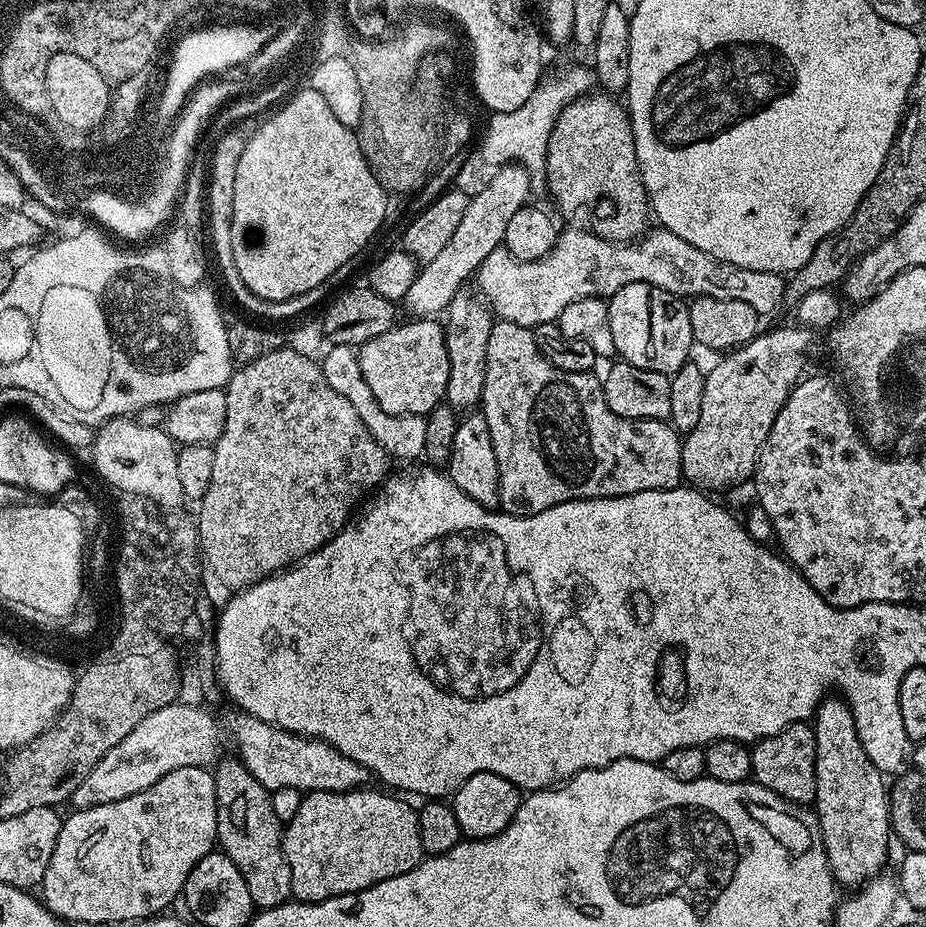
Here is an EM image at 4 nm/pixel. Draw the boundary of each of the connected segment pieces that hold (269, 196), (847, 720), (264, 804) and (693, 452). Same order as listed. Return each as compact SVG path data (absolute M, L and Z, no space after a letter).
M311 86L305 87L305 92L299 92L289 95L289 100L285 104L283 101L282 107L275 112L274 118L270 118L270 123L253 131L252 137L246 142L246 148L242 150L242 156L238 158L238 170L234 174L234 194L238 198L238 203L232 211L234 266L238 266L241 285L251 295L260 296L263 300L289 300L302 294L305 288L327 285L329 283L327 280L339 268L346 267L375 238L376 231L383 226L384 215L388 212L389 193L368 167L367 159L360 148L359 135L334 116L334 110L330 110L326 98L322 98L322 94L316 92Z
M825 698L820 701L814 717L816 733L816 798L814 811L822 834L828 865L832 879L837 885L860 886L881 875L884 859L888 856L888 836L890 840L890 792L884 788L885 777L876 769L874 762L866 758L858 730L854 726L852 712L843 699Z
M221 759L215 765L216 777L216 838L224 855L238 866L238 874L246 881L246 890L250 890L250 898L257 909L277 908L289 903L293 899L292 883L290 882L290 866L284 857L284 829L285 825L274 814L272 793L246 770L246 766L239 759Z
M793 327L794 328L776 328L773 332L767 332L767 330L761 331L748 344L742 344L739 348L729 351L727 355L718 362L718 366L714 366L714 370L710 370L705 375L704 389L702 390L702 415L698 418L698 426L694 426L694 430L687 433L682 440L682 470L680 471L680 475L689 485L691 485L691 487L697 490L712 490L708 488L732 488L735 484L744 484L747 480L749 483L749 481L753 479L756 471L756 460L760 456L762 446L770 434L770 426L774 426L774 418L778 418L778 410L782 410L786 398L805 375L804 355L807 354L808 347L812 344L814 332L813 329L808 327Z

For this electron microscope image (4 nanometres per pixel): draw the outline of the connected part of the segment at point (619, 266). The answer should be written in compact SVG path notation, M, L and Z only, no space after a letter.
M656 226L645 231L642 242L617 242L595 236L587 228L565 227L557 235L556 244L541 260L519 260L508 253L507 248L495 248L482 262L474 275L474 284L477 284L479 295L483 297L489 308L501 320L509 320L521 324L524 328L535 329L537 324L550 324L559 321L562 310L570 306L578 298L598 296L611 298L622 286L634 282L646 282L666 290L670 294L681 298L695 298L709 296L710 298L730 298L730 302L746 302L762 318L784 304L785 277L779 272L766 270L746 270L742 266L734 266L725 260L714 258L714 254L706 254L706 250L698 250L698 246L690 246L686 238L678 238L678 234L669 228Z

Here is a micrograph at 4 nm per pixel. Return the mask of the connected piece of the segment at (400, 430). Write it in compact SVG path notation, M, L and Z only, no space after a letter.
M334 344L327 350L329 352L325 354L324 360L319 361L326 382L330 382L330 386L334 386L334 390L338 390L338 394L342 394L342 398L346 398L346 402L350 402L354 410L358 410L358 418L362 418L366 430L370 430L370 434L383 446L389 457L396 459L397 456L400 460L419 461L426 446L425 417L386 414L386 410L382 410L382 406L378 404L378 398L374 398L370 386L366 384L366 378L362 378L357 349L350 344Z

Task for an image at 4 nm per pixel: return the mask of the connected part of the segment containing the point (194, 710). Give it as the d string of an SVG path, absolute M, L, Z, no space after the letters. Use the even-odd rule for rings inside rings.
M177 702L154 710L112 751L107 752L86 774L86 778L72 791L73 809L89 808L92 804L105 804L130 798L158 782L170 770L186 766L208 768L217 763L220 752L220 728L204 708L196 704ZM217 755L217 756L216 756Z

